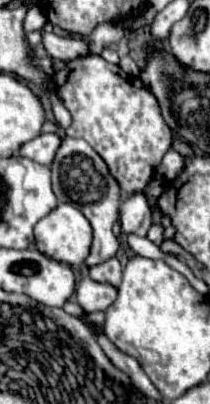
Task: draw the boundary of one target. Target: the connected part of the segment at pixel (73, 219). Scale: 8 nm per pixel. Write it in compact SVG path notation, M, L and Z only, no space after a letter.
M58 204L48 216L44 216L36 226L34 226L34 236L36 236L36 248L64 264L82 264L90 252L92 244L92 226L86 222L86 216L74 208L72 204Z

